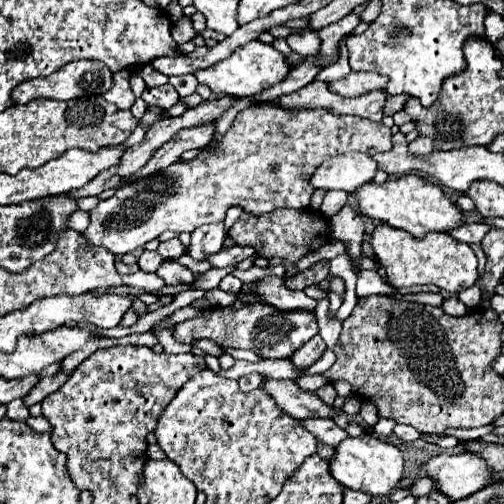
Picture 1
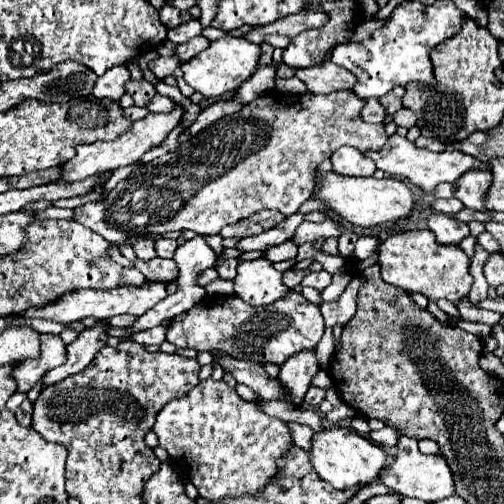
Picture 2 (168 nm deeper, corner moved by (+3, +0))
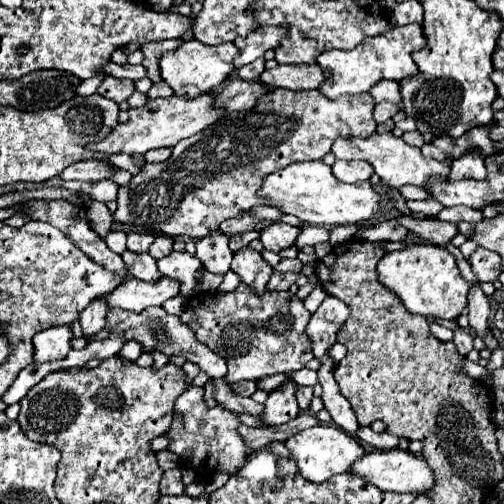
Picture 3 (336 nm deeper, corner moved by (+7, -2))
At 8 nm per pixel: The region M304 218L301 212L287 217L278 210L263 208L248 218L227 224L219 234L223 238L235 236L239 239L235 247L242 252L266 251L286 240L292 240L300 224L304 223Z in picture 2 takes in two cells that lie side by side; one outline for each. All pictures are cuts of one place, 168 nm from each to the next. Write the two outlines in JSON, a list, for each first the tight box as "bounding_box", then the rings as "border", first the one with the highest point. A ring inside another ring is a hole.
[{"bounding_box":[219,208,287,239],"border":[[[263,208],[263,210],[252,214],[252,216],[248,218],[239,220],[239,222],[236,223],[227,224],[219,234],[221,234],[223,238],[235,236],[237,239],[260,235],[262,232],[278,226],[286,217],[287,216],[278,210]]]},{"bounding_box":[235,212,304,252],"border":[[[301,212],[291,214],[291,216],[286,217],[284,221],[280,222],[278,226],[262,232],[260,235],[237,240],[235,247],[242,252],[250,252],[253,250],[266,251],[268,248],[278,246],[282,242],[286,242],[286,240],[292,240],[300,224],[304,223],[304,218],[304,214]]]}]

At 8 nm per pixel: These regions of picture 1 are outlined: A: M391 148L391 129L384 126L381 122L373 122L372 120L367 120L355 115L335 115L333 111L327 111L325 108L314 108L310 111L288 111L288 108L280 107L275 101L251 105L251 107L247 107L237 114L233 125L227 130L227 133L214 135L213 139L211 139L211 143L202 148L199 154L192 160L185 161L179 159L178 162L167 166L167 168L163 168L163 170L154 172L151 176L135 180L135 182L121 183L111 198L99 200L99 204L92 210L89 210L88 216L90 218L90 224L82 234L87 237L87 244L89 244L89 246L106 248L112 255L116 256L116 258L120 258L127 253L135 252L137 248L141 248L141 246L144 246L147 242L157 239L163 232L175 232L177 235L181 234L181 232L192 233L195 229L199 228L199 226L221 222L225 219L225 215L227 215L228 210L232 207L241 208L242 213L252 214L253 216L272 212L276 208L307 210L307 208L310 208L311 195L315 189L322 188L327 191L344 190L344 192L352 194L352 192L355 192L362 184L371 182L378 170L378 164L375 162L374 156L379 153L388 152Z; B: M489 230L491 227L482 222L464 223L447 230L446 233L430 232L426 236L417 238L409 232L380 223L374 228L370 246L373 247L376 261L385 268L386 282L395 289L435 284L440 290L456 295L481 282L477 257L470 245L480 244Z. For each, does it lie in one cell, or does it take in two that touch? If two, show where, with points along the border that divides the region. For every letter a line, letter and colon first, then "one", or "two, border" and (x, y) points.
A: two, border (373, 157), (359, 151), (333, 155), (310, 177), (310, 183), (315, 188)
B: two, border (446, 234), (458, 240), (469, 245)

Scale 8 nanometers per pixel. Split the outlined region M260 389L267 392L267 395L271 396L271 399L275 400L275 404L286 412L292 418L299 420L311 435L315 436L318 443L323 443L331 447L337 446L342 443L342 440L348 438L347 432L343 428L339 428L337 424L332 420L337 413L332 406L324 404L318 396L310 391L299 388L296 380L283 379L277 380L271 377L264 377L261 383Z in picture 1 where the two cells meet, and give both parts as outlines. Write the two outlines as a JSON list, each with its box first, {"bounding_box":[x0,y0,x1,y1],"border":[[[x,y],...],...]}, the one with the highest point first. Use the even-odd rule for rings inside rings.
[{"bounding_box":[260,377,337,421],"border":[[[264,377],[260,389],[267,392],[283,412],[299,421],[312,417],[333,419],[337,413],[332,406],[324,404],[315,393],[299,388],[296,380]]]},{"bounding_box":[300,417,348,447],"border":[[[312,417],[300,421],[303,428],[306,428],[311,435],[315,436],[318,443],[323,443],[331,447],[342,443],[342,440],[348,438],[347,432],[339,428],[332,418]]]}]

